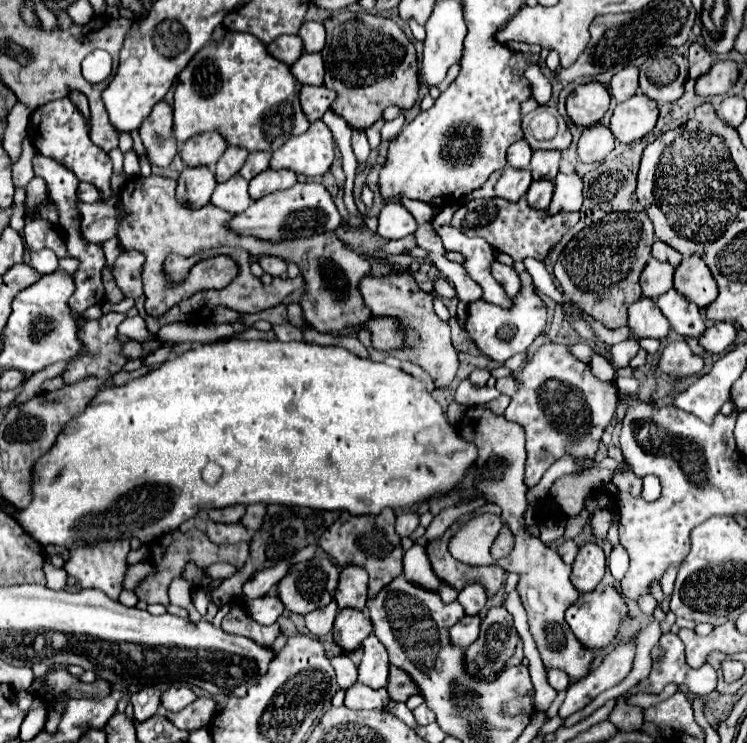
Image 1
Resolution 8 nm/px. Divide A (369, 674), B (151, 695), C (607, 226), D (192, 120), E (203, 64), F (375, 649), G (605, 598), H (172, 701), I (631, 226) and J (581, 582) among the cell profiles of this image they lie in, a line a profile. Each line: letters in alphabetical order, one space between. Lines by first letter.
A F
B
C I
D E
G
H
J

